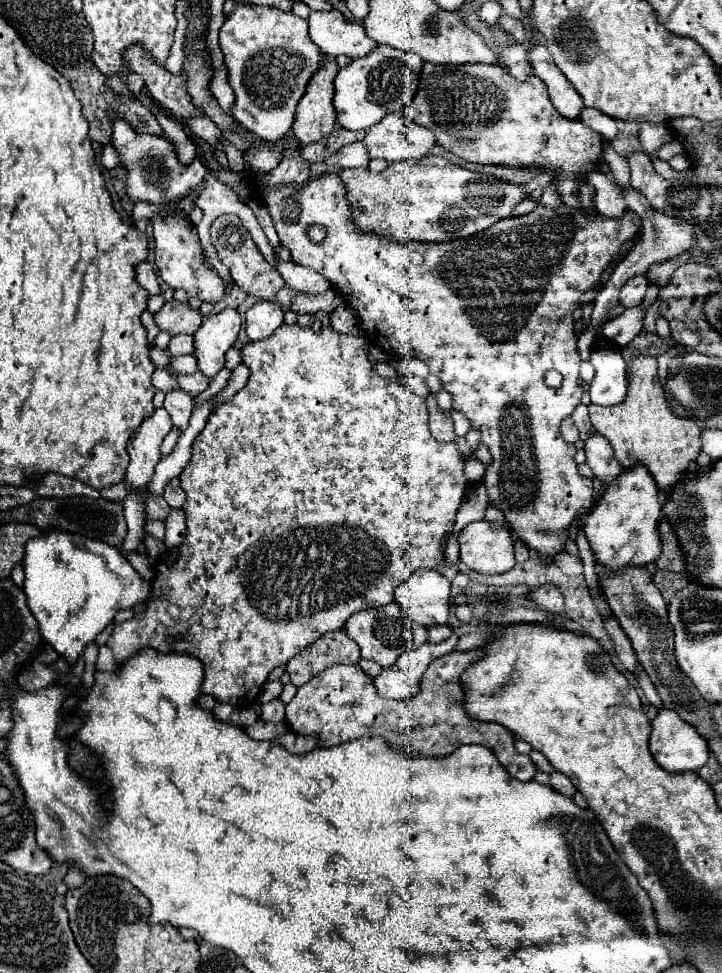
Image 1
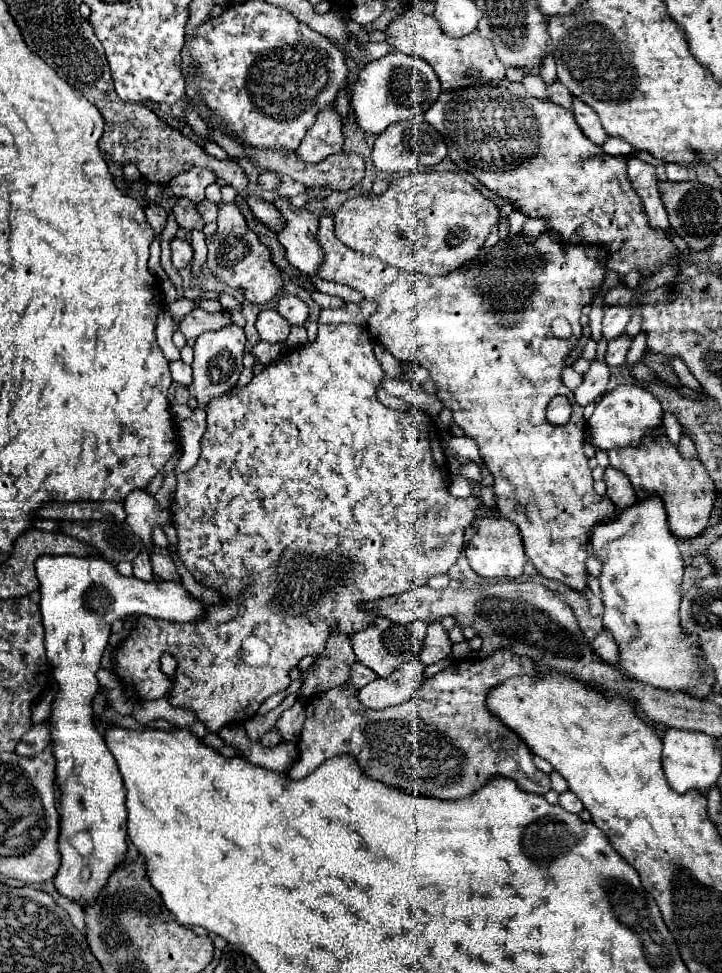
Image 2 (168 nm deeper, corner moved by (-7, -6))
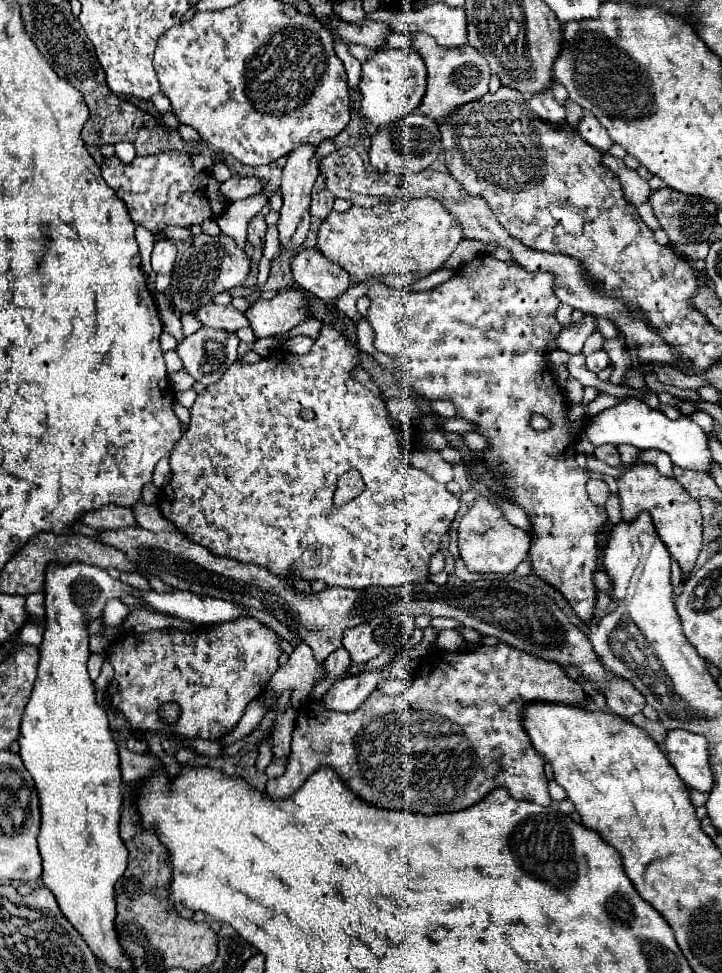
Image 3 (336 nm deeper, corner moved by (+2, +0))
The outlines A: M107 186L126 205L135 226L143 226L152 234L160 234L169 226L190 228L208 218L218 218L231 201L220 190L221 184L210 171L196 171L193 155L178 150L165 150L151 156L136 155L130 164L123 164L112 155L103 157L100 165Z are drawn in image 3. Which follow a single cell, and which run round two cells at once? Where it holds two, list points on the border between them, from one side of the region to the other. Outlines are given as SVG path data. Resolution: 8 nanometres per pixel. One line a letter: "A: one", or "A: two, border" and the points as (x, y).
A: one

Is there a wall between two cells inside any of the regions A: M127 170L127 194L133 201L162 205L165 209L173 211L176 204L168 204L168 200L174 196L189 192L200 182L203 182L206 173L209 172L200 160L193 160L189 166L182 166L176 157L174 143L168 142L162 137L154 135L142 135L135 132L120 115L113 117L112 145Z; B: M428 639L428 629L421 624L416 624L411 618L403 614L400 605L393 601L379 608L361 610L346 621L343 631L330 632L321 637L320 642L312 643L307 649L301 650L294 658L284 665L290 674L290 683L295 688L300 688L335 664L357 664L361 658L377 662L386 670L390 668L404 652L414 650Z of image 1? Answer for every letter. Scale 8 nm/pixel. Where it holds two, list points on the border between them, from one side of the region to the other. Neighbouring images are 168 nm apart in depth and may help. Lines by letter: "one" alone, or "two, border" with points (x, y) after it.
A: one
B: two, border (343, 631), (358, 647), (361, 657)

